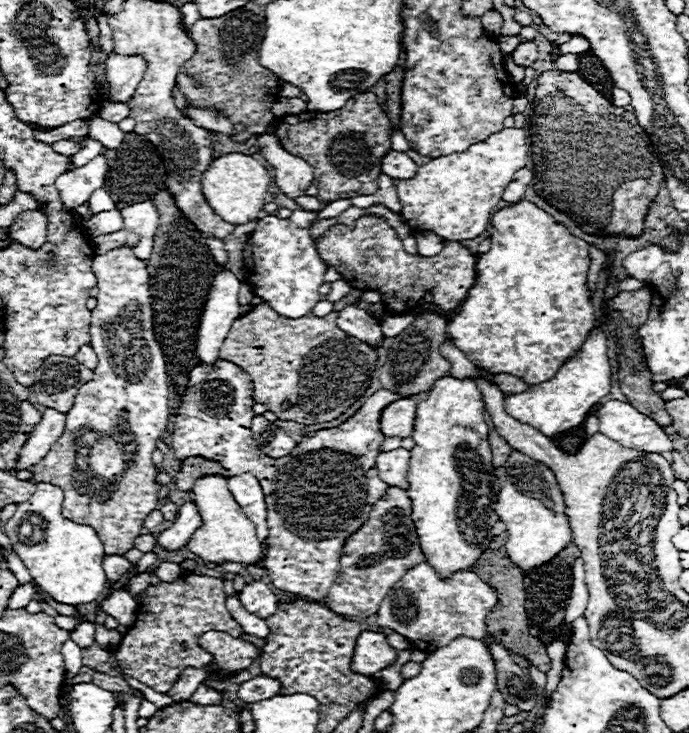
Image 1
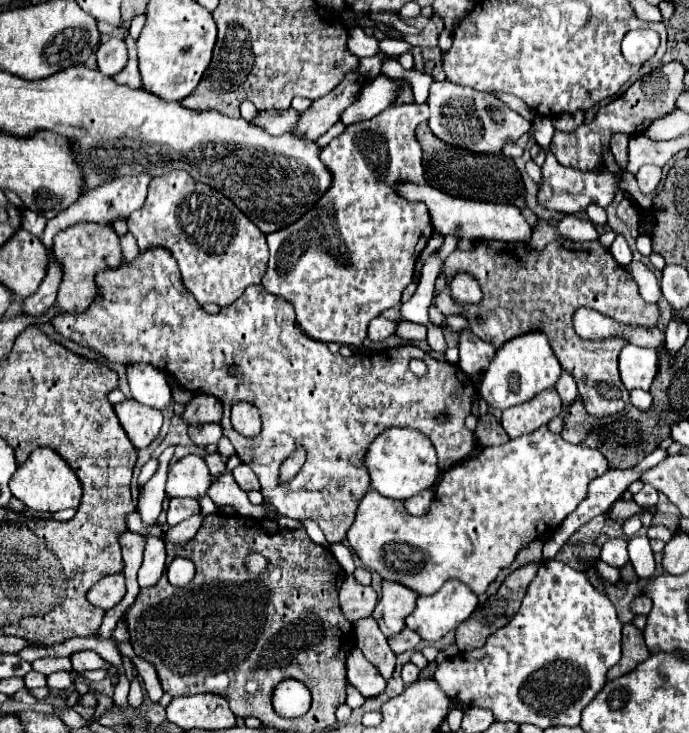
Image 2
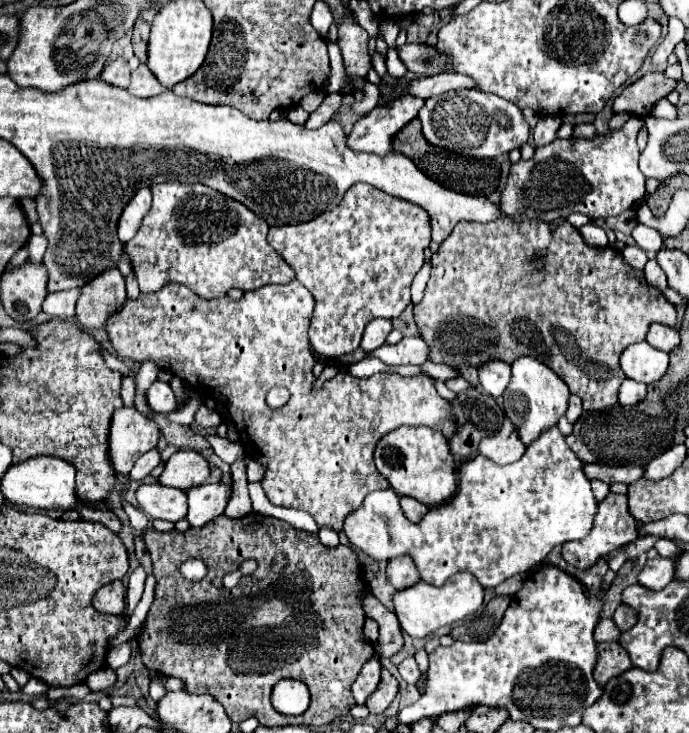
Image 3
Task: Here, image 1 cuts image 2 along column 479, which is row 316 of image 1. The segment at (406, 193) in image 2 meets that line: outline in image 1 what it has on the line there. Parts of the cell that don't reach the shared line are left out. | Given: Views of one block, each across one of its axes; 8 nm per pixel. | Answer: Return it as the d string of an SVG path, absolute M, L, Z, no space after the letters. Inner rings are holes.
M222 270L210 286L196 340L196 356L202 364L216 364L232 322L240 318L238 290L240 280L228 270Z

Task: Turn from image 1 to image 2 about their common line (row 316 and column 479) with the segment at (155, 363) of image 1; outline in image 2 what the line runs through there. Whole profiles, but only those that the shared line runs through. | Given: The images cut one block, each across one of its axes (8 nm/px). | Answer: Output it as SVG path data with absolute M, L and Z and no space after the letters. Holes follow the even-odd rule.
M450 80L434 82L430 86L428 106L432 112L428 118L428 126L440 140L480 154L500 152L506 142L516 142L532 126L526 118L510 110L496 96L490 96L488 92L478 92L474 88L456 86Z

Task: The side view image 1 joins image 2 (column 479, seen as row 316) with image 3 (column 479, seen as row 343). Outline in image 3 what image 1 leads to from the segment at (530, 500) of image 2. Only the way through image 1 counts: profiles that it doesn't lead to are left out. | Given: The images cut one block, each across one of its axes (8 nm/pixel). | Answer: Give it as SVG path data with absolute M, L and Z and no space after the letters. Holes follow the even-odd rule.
M554 426L544 430L526 450L526 454L512 464L500 466L478 454L458 468L458 488L454 500L446 500L418 522L410 522L400 510L400 498L392 488L372 492L364 498L362 506L348 516L344 532L352 546L360 548L376 562L388 562L396 556L410 556L420 578L432 586L444 584L456 572L470 572L484 588L496 588L506 578L532 570L546 554L570 540L584 538L592 528L596 514L596 498L590 488L590 480L584 474L584 462L568 448L562 432Z

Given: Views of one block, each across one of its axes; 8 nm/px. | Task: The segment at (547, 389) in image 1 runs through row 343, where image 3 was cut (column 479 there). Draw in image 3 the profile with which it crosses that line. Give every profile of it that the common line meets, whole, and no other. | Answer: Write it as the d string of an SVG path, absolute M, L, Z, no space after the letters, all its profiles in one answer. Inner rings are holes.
M460 572L450 576L442 586L430 586L426 582L418 582L412 588L406 588L402 592L394 594L394 612L400 620L400 626L406 634L414 638L426 638L434 634L442 626L450 626L468 614L476 612L482 606L484 600L484 588L478 584L478 580L468 574Z

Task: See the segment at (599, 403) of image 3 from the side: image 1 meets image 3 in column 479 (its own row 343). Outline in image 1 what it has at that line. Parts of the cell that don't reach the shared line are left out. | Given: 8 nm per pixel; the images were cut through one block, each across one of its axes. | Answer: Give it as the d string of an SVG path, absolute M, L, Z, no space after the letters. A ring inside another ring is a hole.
M262 302L234 320L220 348L220 358L238 364L252 376L254 402L266 404L280 420L318 424L334 420L364 396L378 352L342 332L336 326L336 312L322 318L310 312L300 320L288 320Z

